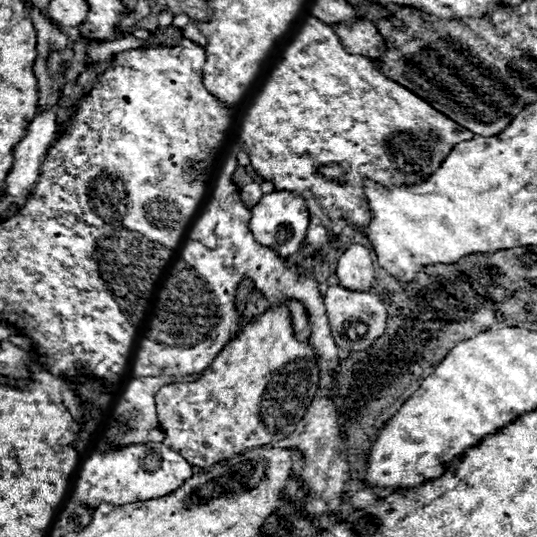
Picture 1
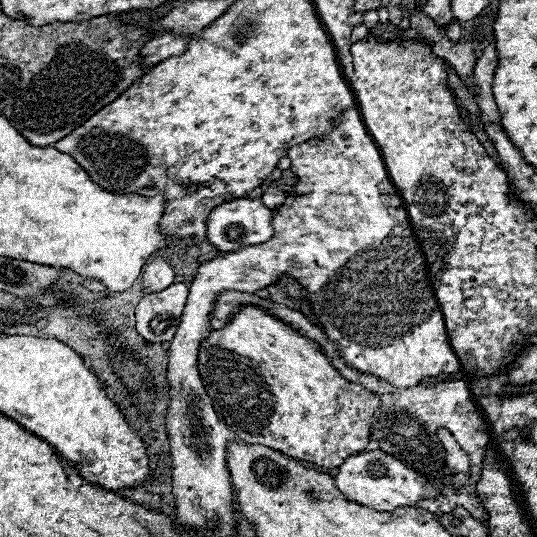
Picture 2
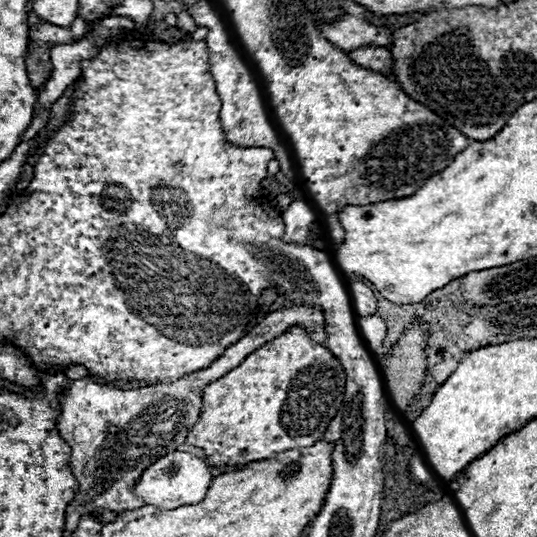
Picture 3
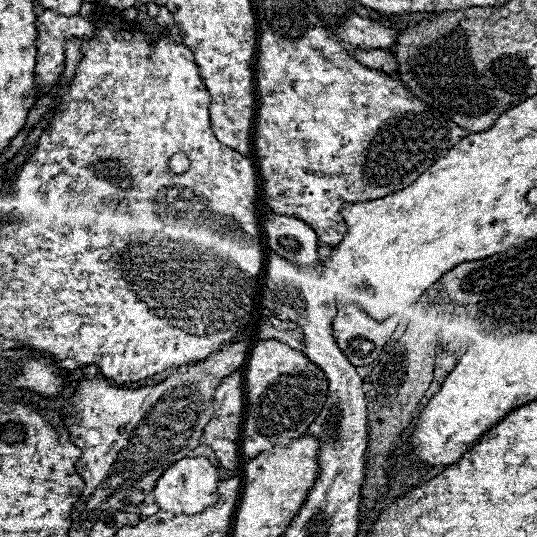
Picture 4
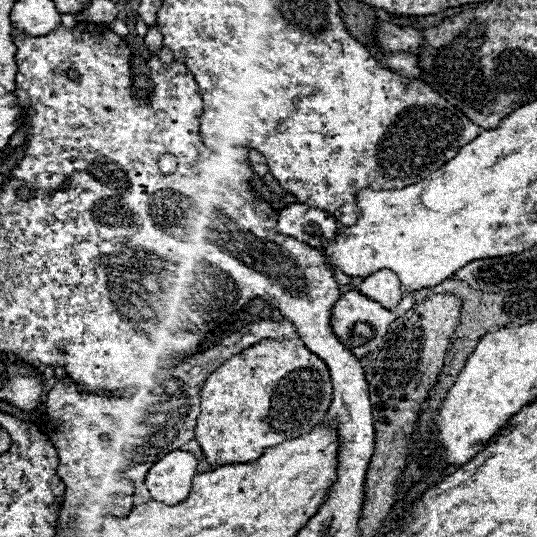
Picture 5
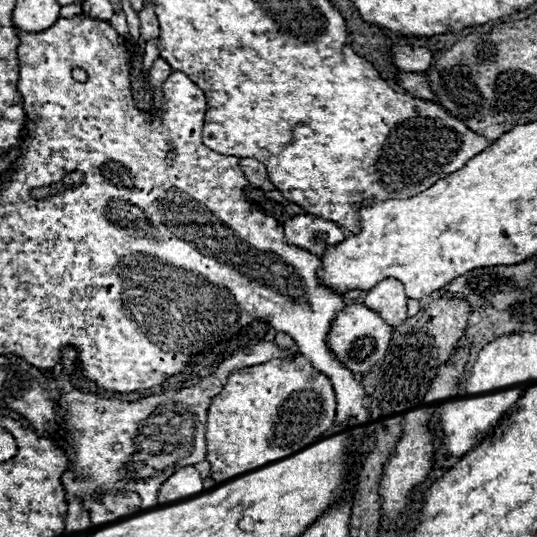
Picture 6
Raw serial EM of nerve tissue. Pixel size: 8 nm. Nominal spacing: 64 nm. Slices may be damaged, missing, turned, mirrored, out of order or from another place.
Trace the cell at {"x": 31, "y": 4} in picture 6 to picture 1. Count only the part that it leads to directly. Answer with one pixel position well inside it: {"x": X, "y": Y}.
{"x": 68, "y": 8}

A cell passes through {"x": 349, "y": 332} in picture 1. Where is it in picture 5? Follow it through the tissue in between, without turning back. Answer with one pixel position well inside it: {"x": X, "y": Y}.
{"x": 353, "y": 309}

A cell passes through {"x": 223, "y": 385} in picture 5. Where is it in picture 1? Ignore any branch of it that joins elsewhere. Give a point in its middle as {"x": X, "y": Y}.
{"x": 259, "y": 387}

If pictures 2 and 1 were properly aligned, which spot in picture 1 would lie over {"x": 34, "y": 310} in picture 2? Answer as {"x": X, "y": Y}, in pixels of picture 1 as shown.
{"x": 507, "y": 300}

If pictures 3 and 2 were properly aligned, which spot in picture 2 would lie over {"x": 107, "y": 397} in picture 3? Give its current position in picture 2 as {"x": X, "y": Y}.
{"x": 449, "y": 396}

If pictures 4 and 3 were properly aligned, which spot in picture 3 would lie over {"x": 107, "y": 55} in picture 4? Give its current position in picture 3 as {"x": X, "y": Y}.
{"x": 109, "y": 65}

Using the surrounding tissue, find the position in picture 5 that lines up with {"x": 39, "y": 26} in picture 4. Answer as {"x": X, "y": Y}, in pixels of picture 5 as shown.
{"x": 20, "y": 46}

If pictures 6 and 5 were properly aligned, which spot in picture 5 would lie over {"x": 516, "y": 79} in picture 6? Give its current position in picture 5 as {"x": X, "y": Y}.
{"x": 511, "y": 58}

